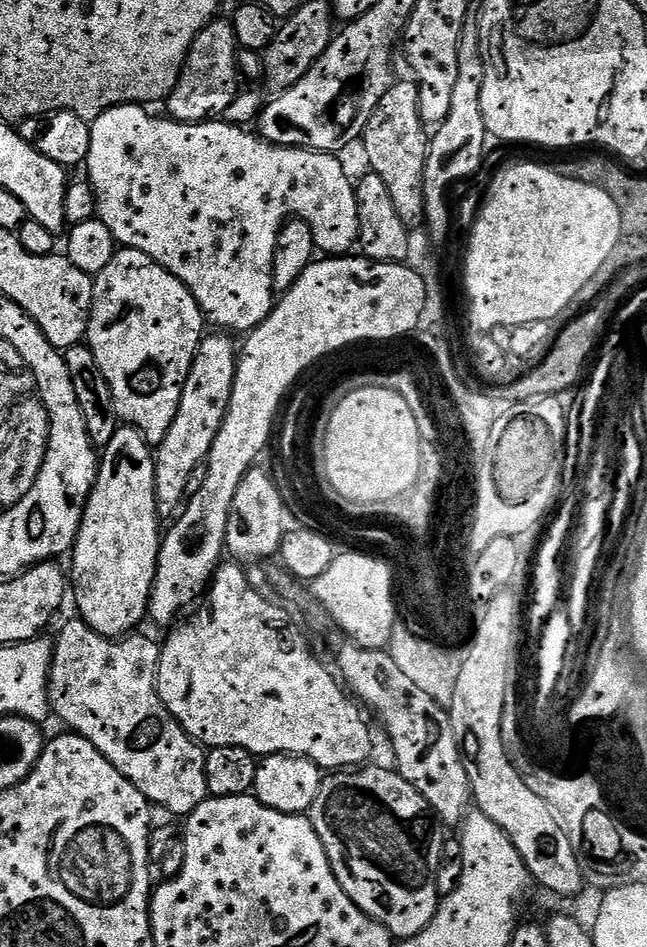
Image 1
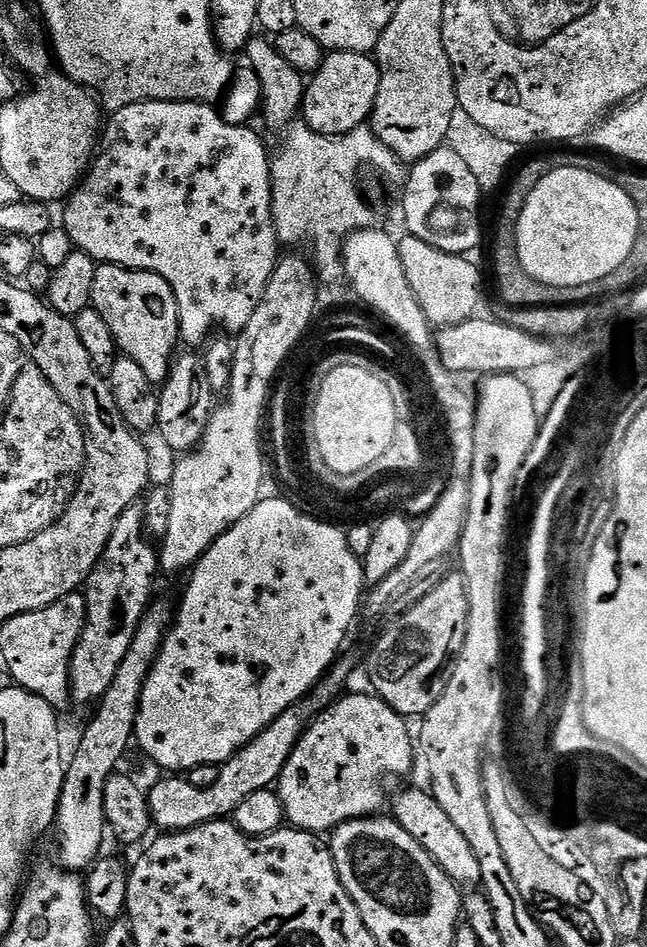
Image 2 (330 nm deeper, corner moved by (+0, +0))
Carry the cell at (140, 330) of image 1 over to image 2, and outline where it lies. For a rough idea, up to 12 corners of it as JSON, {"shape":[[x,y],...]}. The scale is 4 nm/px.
{"shape":[[100,264],[91,307],[163,385],[181,343],[166,278]]}

